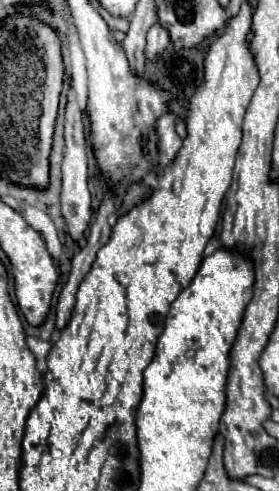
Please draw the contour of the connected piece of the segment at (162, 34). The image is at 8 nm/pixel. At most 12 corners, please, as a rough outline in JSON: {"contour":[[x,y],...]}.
{"contour":[[160,24],[148,30],[146,58],[158,58],[170,44],[168,30]]}

